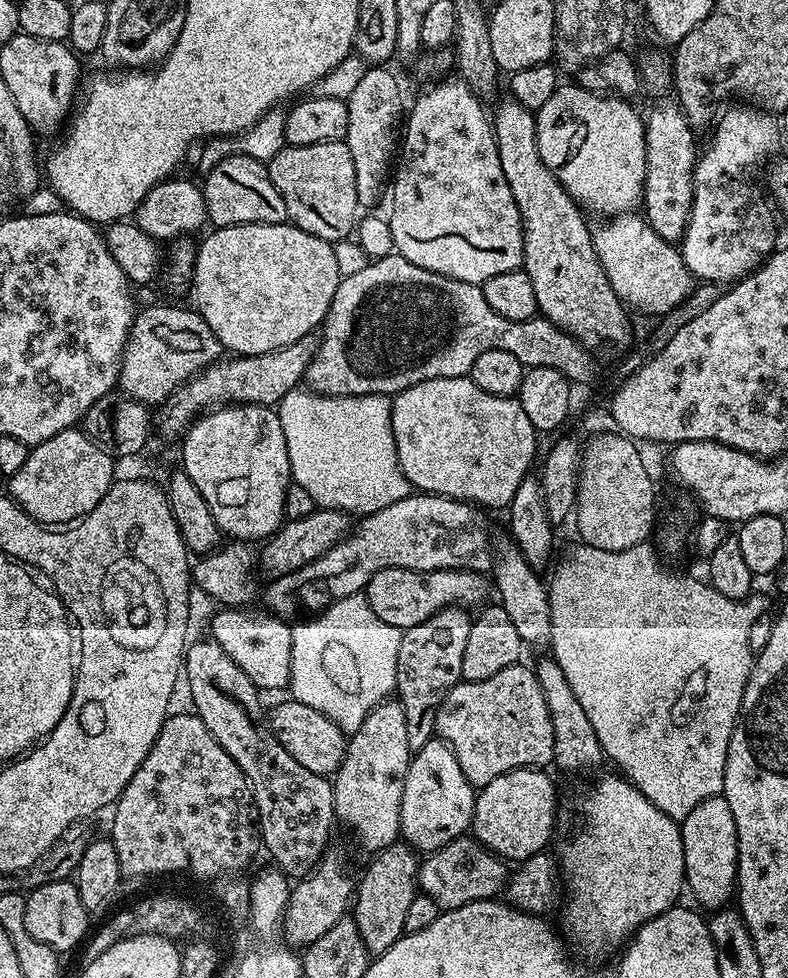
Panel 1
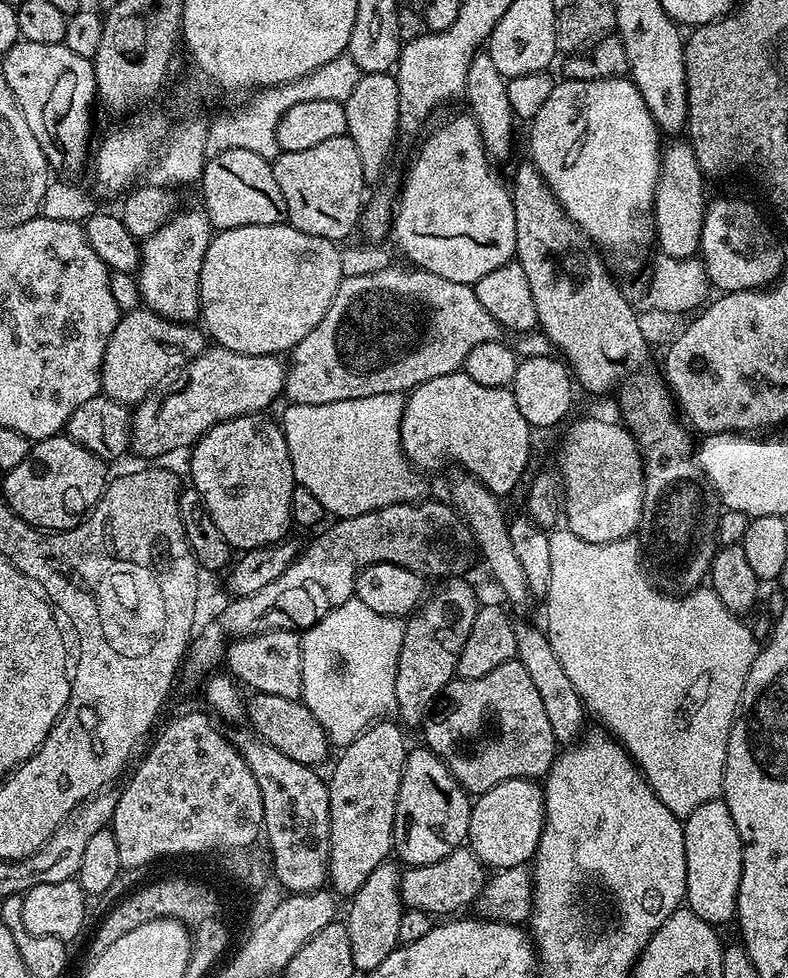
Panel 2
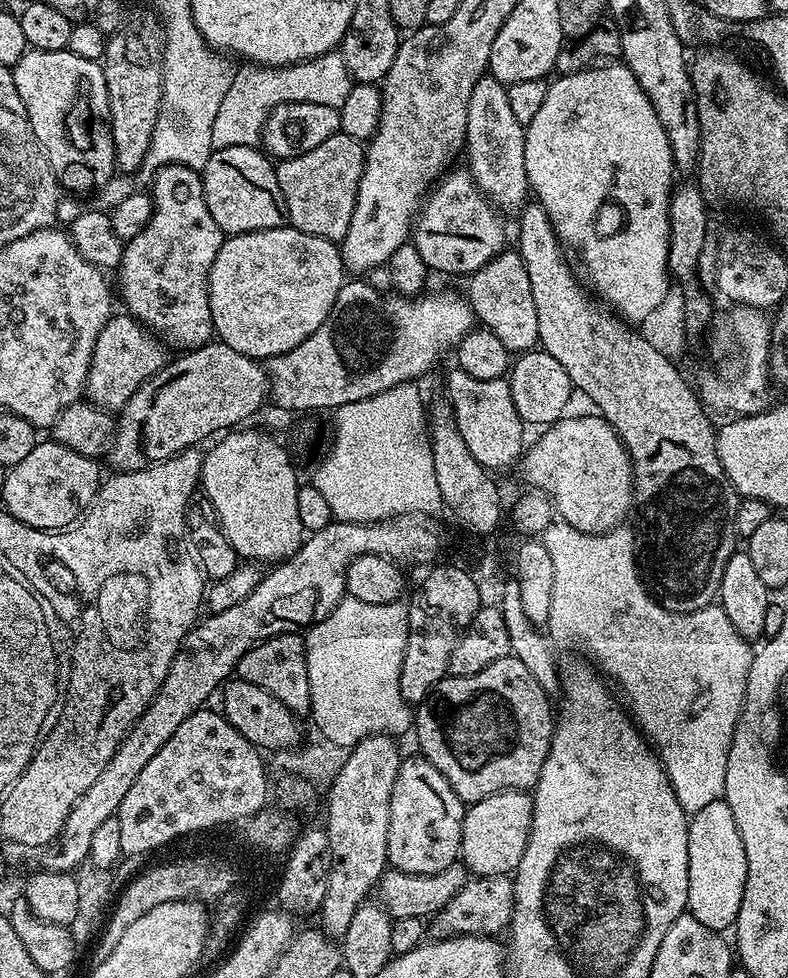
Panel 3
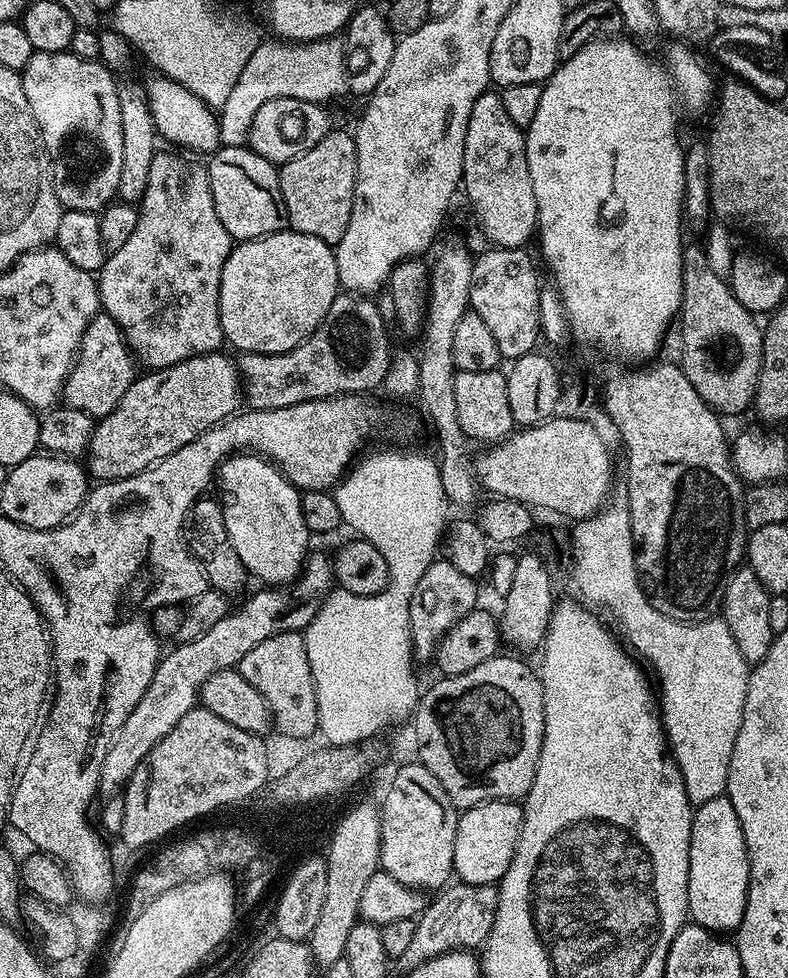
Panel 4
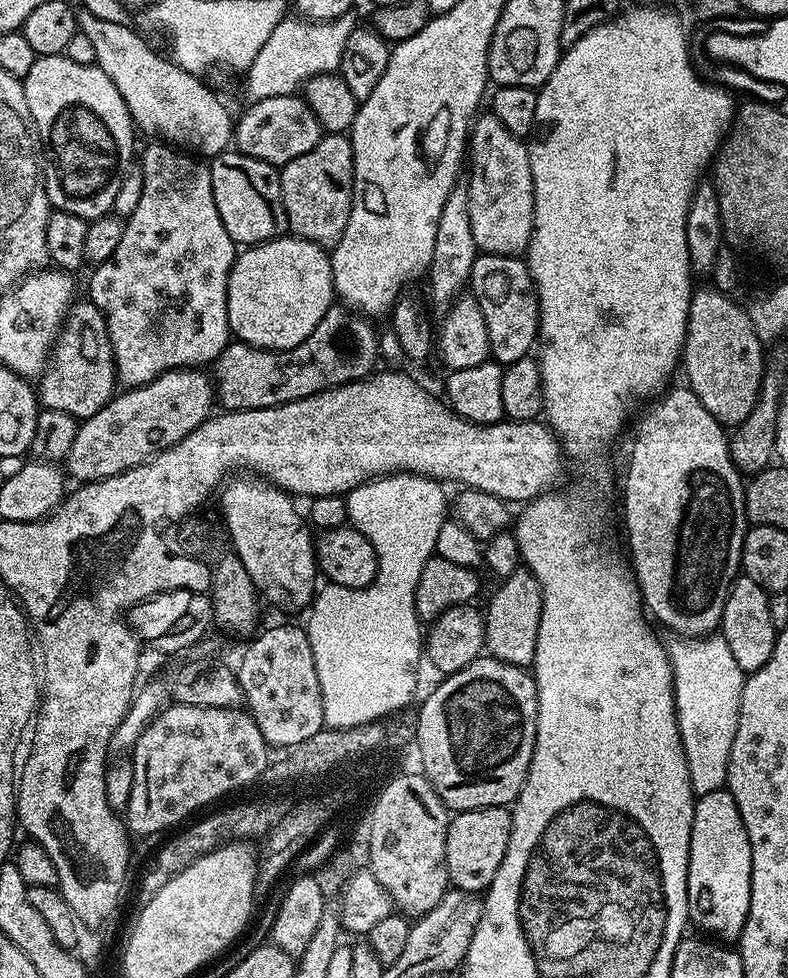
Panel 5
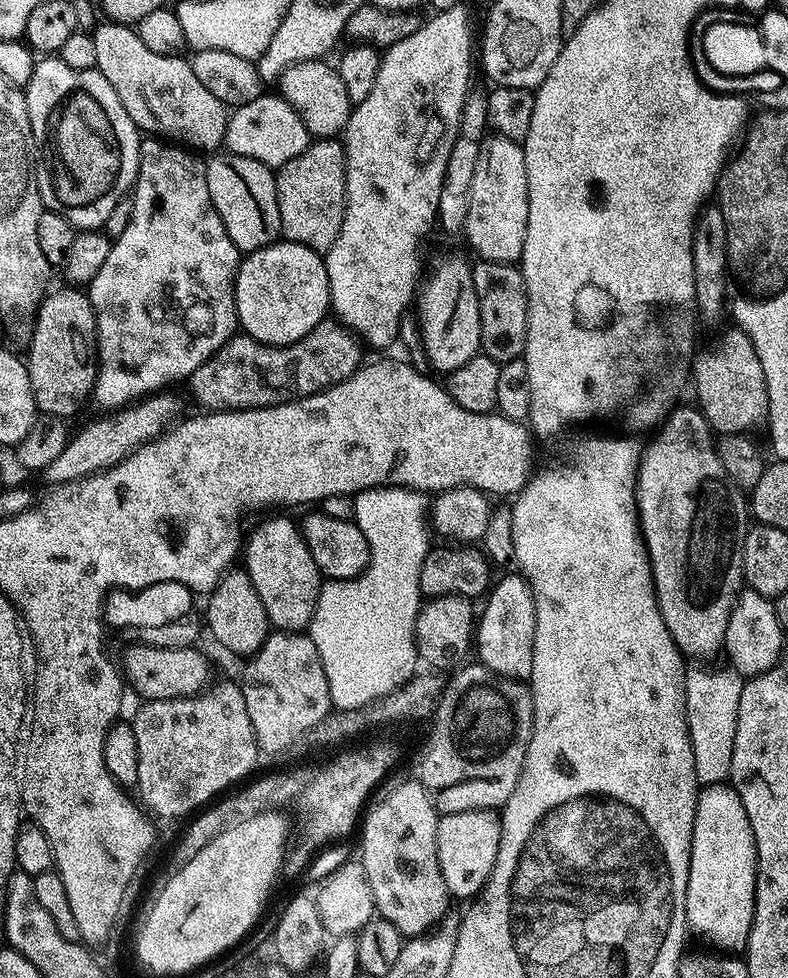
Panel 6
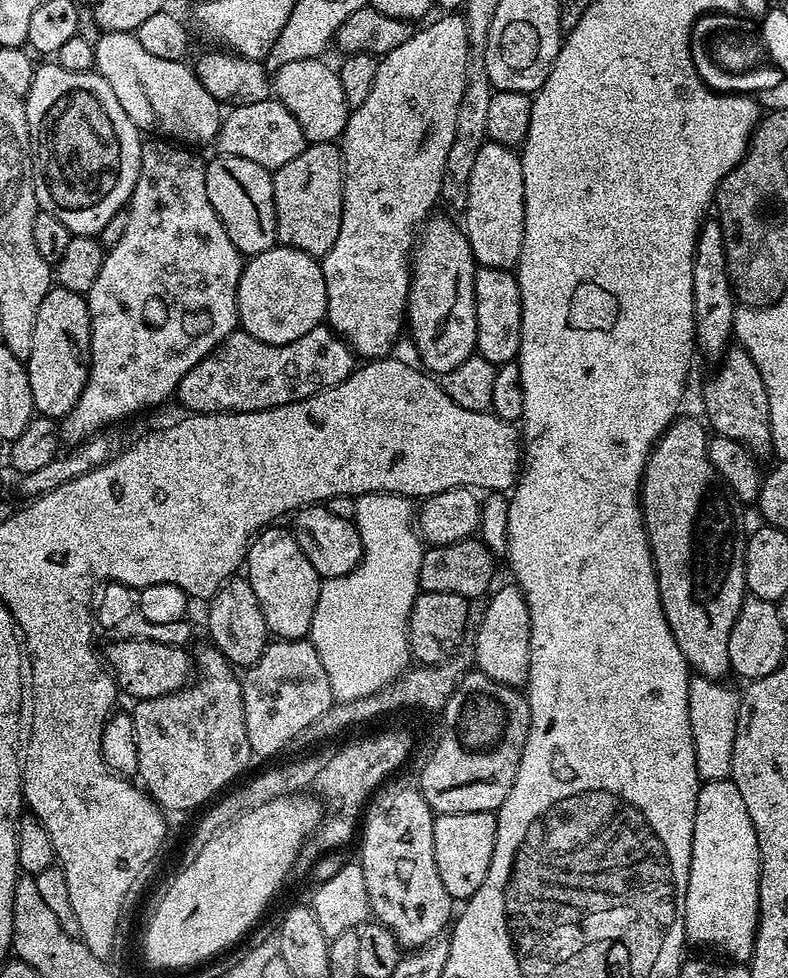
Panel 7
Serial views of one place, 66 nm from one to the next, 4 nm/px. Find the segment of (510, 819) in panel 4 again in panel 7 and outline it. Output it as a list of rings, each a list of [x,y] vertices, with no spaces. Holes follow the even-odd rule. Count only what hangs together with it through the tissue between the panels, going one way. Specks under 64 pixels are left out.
[[[490,812],[440,814],[434,819],[434,862],[438,862],[438,878],[452,895],[453,901],[466,902],[482,886],[490,858],[494,854],[496,818]]]

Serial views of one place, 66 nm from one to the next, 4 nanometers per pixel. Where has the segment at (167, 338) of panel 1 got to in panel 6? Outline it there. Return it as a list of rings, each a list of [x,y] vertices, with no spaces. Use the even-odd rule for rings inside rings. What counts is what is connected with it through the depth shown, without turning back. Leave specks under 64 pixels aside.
[[[76,286],[49,291],[36,309],[34,323],[30,329],[26,363],[30,374],[30,386],[34,390],[34,402],[40,412],[73,418],[84,408],[84,403],[93,399],[98,375],[98,353],[96,351],[96,311],[87,291]]]

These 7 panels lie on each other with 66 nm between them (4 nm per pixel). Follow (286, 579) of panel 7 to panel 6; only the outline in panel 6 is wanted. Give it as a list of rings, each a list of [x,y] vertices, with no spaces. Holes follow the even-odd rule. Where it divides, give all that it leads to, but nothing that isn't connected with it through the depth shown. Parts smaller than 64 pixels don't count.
[[[272,516],[262,521],[249,536],[247,533],[242,560],[243,556],[243,567],[250,574],[250,582],[254,582],[254,590],[258,590],[258,598],[262,598],[262,606],[266,606],[269,625],[282,632],[304,632],[312,620],[314,606],[318,606],[322,577],[304,540],[301,525],[297,521],[295,524],[288,516]]]

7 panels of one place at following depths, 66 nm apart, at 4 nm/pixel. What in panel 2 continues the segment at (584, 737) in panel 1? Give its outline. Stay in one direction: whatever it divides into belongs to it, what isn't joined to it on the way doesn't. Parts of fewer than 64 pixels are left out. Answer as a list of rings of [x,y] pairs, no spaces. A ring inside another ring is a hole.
[[[522,622],[516,624],[516,659],[526,666],[526,674],[530,674],[538,695],[542,697],[542,707],[546,709],[546,718],[550,721],[550,730],[554,730],[557,745],[567,746],[579,740],[586,728],[586,709],[578,690],[574,690],[574,682],[570,682],[562,662],[558,662],[558,654],[554,654],[554,646],[550,646],[543,627],[535,628]]]

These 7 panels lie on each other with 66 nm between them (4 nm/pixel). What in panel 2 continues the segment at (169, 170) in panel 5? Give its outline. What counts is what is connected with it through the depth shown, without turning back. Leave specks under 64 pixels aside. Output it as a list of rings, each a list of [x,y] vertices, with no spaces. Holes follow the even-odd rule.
[[[203,207],[177,211],[158,231],[143,241],[140,249],[140,296],[143,307],[179,324],[193,323],[200,314],[202,262],[214,229]]]

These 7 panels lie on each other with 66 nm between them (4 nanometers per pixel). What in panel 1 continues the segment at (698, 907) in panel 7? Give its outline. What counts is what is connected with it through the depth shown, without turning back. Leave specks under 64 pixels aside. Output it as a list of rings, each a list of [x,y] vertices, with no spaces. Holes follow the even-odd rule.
[[[723,795],[711,796],[706,798],[706,802],[698,802],[698,806],[694,806],[694,810],[690,810],[690,814],[686,814],[686,818],[679,821],[680,837],[682,838],[682,850],[684,851],[684,878],[686,881],[687,891],[692,891],[692,896],[700,904],[705,904],[708,910],[719,910],[729,903],[728,900],[733,899],[734,889],[736,886],[736,867],[738,866],[738,830],[734,826],[734,813],[730,810],[730,802],[724,800]]]

